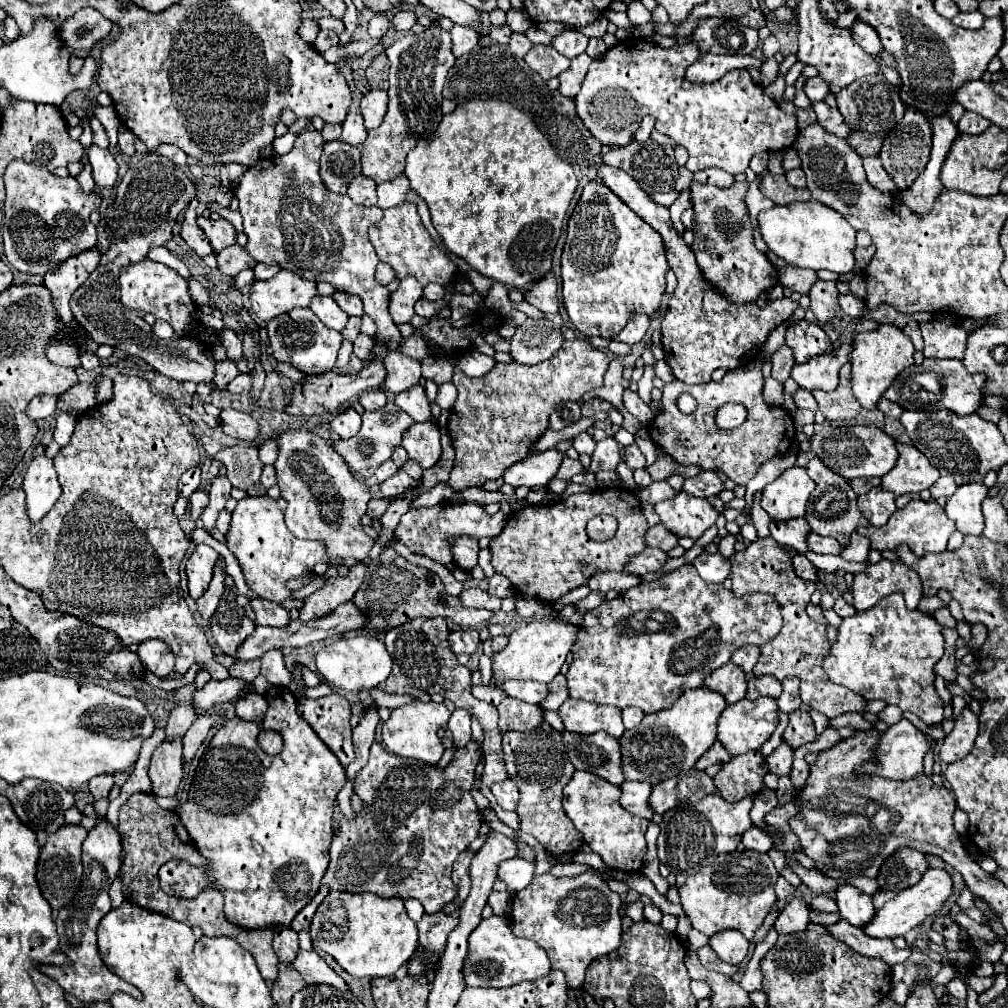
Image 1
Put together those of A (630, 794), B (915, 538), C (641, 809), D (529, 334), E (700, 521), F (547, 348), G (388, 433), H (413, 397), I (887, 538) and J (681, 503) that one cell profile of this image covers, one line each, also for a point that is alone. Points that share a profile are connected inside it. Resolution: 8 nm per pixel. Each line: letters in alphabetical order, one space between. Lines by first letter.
A C
B I
D F
E J
G
H

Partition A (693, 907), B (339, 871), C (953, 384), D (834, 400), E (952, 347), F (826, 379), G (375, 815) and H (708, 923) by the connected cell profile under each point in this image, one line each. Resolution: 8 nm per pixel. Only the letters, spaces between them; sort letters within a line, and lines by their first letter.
A H
B G
C
D
E
F

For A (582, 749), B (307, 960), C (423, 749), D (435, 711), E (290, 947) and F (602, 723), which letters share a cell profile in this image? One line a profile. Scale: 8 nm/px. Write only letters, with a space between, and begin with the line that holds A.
A
B
C D
E
F

